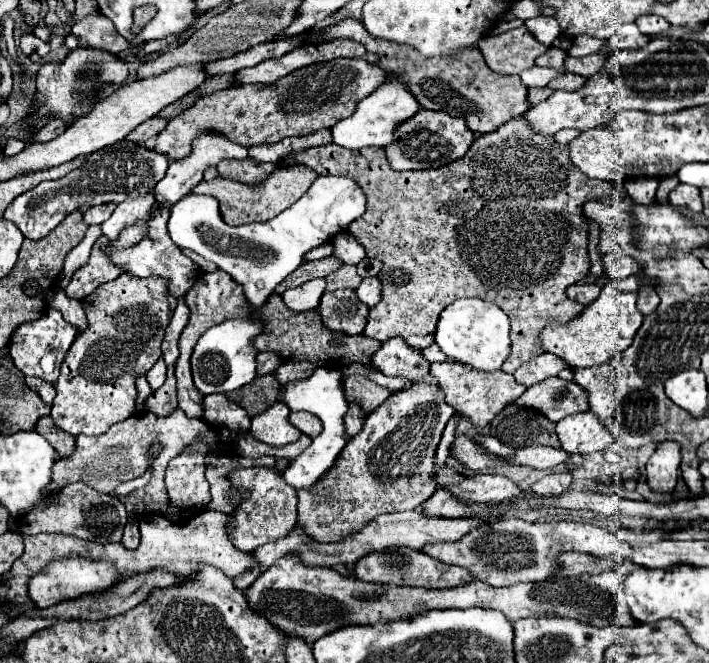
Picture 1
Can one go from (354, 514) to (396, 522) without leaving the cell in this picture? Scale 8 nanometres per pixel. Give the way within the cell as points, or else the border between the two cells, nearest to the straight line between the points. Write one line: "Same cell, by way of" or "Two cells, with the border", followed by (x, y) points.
Two cells, with the border (302, 528), (307, 536), (314, 538), (314, 541), (320, 543), (338, 542), (361, 531), (367, 524), (376, 519), (378, 515), (420, 508)

